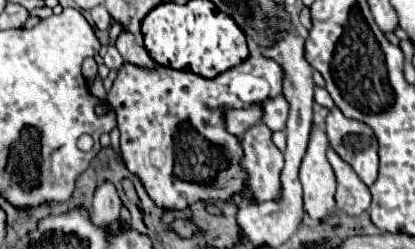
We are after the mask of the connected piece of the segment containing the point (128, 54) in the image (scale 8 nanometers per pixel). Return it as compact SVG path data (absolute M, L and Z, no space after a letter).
M121 33L115 41L115 47L119 49L121 57L127 61L127 63L133 63L133 65L141 65L141 67L147 67L147 69L155 69L157 63L149 57L149 53L145 51L143 43L139 41L139 37L135 33Z

